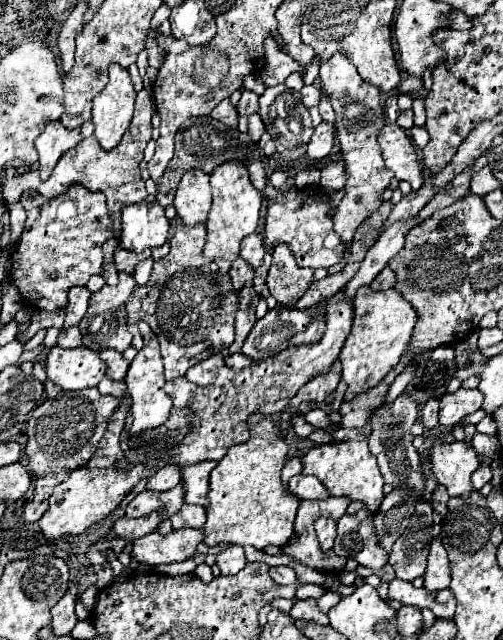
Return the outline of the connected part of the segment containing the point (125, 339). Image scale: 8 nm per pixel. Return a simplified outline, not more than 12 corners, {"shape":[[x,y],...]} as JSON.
{"shape":[[119,272],[117,286],[91,294],[79,328],[85,348],[131,346],[125,300],[135,288]]}

